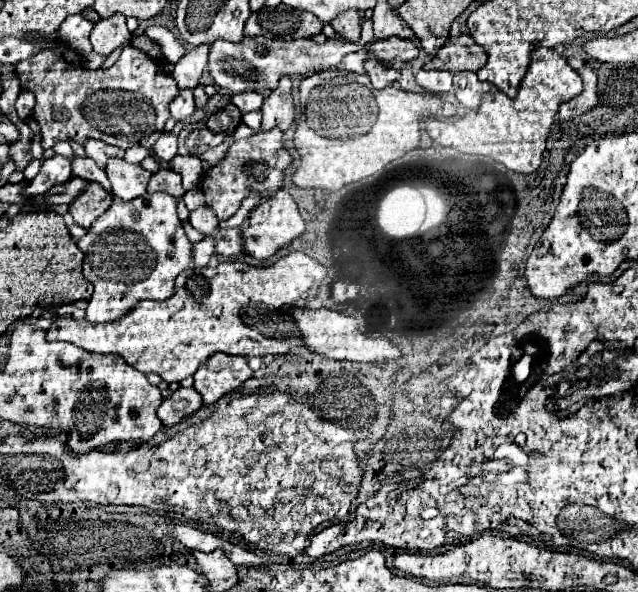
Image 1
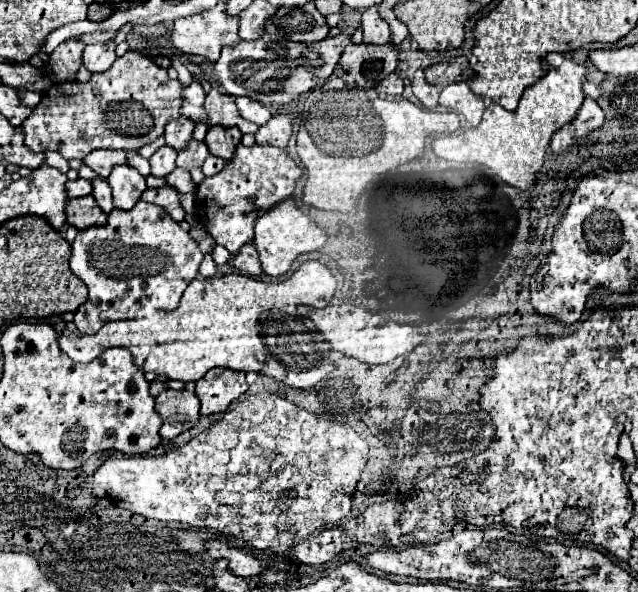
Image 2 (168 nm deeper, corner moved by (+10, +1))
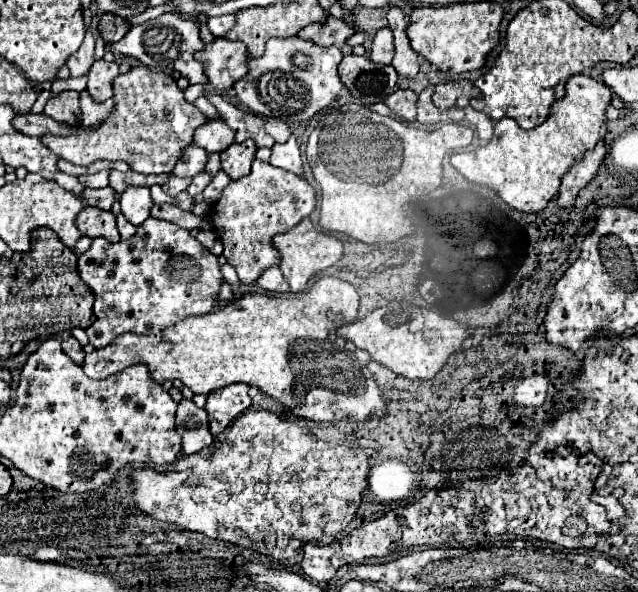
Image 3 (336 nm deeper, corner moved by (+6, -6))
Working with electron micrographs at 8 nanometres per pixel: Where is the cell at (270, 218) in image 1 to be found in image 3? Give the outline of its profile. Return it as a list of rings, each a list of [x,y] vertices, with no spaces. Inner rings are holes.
[[[304,219],[302,223],[298,223],[298,225],[296,225],[294,229],[290,229],[288,233],[276,235],[276,237],[274,237],[274,247],[276,247],[276,249],[280,251],[280,255],[282,255],[280,269],[282,269],[286,281],[290,283],[290,289],[292,289],[294,293],[302,293],[302,291],[306,289],[308,281],[310,281],[316,273],[320,273],[320,271],[324,271],[324,269],[336,265],[336,263],[342,259],[342,255],[344,255],[344,251],[342,251],[342,241],[336,239],[336,237],[332,237],[332,235],[320,233],[320,231],[312,225],[310,219]]]

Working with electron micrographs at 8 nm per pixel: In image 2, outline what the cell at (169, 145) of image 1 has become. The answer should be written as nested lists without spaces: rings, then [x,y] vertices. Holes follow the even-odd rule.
[[[162,146],[162,148],[158,148],[152,156],[150,156],[150,166],[152,166],[152,174],[154,176],[166,176],[168,172],[172,172],[172,168],[176,166],[174,164],[174,160],[176,160],[176,150],[172,150],[170,146]]]

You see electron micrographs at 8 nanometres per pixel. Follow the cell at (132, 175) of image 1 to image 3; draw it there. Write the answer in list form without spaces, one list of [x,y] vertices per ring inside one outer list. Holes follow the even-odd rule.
[[[128,187],[122,195],[120,195],[120,207],[122,207],[122,215],[132,223],[132,225],[142,225],[148,217],[150,217],[150,209],[152,209],[152,197],[150,197],[150,189],[148,187]]]

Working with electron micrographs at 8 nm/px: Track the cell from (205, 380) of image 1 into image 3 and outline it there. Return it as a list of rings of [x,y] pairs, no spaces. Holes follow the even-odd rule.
[[[228,385],[224,389],[212,391],[206,401],[210,433],[216,437],[222,433],[242,411],[250,407],[248,385]]]

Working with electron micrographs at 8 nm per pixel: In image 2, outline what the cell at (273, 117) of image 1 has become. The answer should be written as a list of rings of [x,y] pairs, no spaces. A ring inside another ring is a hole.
[[[276,114],[270,118],[264,126],[258,128],[256,132],[256,142],[258,144],[272,144],[278,148],[284,148],[290,140],[292,134],[292,122],[286,114]]]

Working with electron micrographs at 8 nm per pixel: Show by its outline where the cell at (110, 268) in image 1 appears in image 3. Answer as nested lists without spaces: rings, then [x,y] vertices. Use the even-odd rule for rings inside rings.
[[[148,217],[130,239],[118,243],[94,239],[92,247],[78,257],[78,273],[96,297],[96,321],[86,333],[90,345],[98,349],[124,333],[152,335],[172,329],[184,317],[206,315],[214,309],[222,287],[218,257],[190,231],[154,217]]]

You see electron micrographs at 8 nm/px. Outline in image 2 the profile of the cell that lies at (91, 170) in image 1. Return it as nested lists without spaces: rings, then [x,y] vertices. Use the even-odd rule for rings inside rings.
[[[92,178],[90,182],[92,182],[92,188],[94,188],[94,190],[92,190],[92,196],[96,198],[98,206],[100,206],[104,212],[110,212],[110,210],[114,208],[114,204],[112,204],[112,192],[110,192],[108,182],[102,180],[102,178]]]

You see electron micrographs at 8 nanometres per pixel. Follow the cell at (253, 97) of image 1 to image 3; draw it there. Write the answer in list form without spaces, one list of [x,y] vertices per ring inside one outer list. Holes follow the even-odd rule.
[[[266,119],[266,133],[270,133],[276,139],[276,143],[284,143],[292,135],[292,129],[280,119],[276,119],[276,121],[274,119]]]

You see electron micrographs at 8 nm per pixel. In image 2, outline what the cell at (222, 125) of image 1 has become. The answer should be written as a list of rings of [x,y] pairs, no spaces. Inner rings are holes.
[[[210,126],[206,132],[206,146],[208,150],[224,160],[230,160],[234,154],[234,148],[240,144],[242,132],[238,128],[226,128],[226,126]]]

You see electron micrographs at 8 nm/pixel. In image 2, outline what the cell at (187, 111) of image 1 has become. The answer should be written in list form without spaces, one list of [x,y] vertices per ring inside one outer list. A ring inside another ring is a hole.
[[[174,118],[172,122],[168,122],[166,130],[164,130],[164,138],[166,138],[166,144],[176,148],[176,150],[182,150],[186,148],[190,136],[192,136],[192,130],[194,130],[194,122],[188,122],[188,118]]]

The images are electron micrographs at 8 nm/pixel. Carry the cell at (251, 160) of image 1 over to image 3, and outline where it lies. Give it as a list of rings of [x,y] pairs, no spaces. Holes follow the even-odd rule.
[[[256,159],[250,175],[230,181],[224,189],[220,201],[210,209],[210,221],[212,229],[224,243],[224,257],[236,269],[240,281],[252,285],[268,267],[280,265],[280,253],[272,245],[272,237],[286,233],[302,219],[310,217],[314,207],[316,193],[308,181]]]

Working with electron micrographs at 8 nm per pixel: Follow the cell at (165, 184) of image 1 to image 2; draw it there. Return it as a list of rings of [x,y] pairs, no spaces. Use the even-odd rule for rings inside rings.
[[[162,186],[162,188],[148,188],[142,194],[142,200],[160,204],[176,222],[184,220],[184,210],[180,206],[180,192],[174,186]]]

